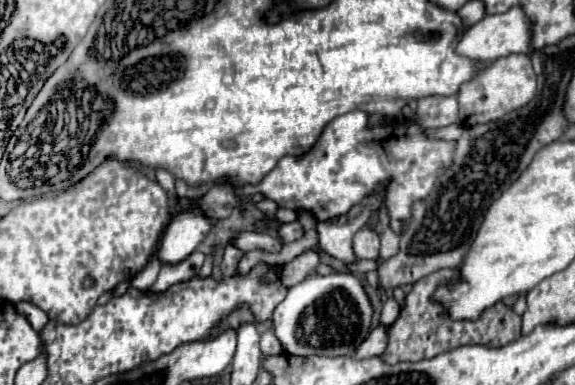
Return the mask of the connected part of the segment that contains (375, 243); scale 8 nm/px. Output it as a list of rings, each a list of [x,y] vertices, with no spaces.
[[[370,228],[360,230],[354,236],[354,254],[358,258],[366,258],[366,260],[378,260],[380,258],[380,240],[378,234]]]

